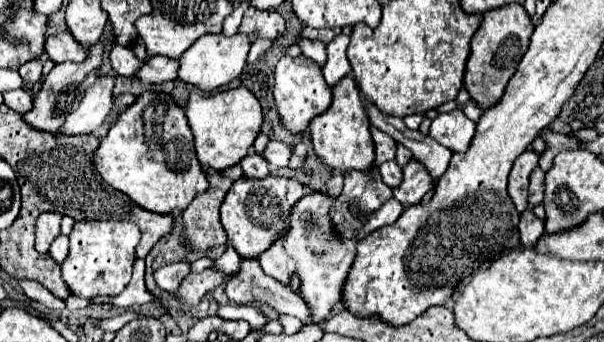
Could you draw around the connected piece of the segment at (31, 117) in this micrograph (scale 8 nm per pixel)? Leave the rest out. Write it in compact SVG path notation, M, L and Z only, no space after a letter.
M97 43L93 49L89 49L89 55L87 55L87 59L85 59L83 63L71 63L71 61L67 61L67 63L55 65L55 67L51 69L51 73L47 75L47 79L45 79L45 83L43 83L43 89L35 95L33 111L27 111L27 113L23 115L23 119L25 119L29 125L37 127L39 131L57 133L57 131L63 127L67 115L73 113L73 111L77 109L77 105L81 103L81 95L85 93L85 89L93 83L93 79L97 79L97 75L99 75L99 65L101 65L103 57L105 57L105 49L103 49L101 43Z

